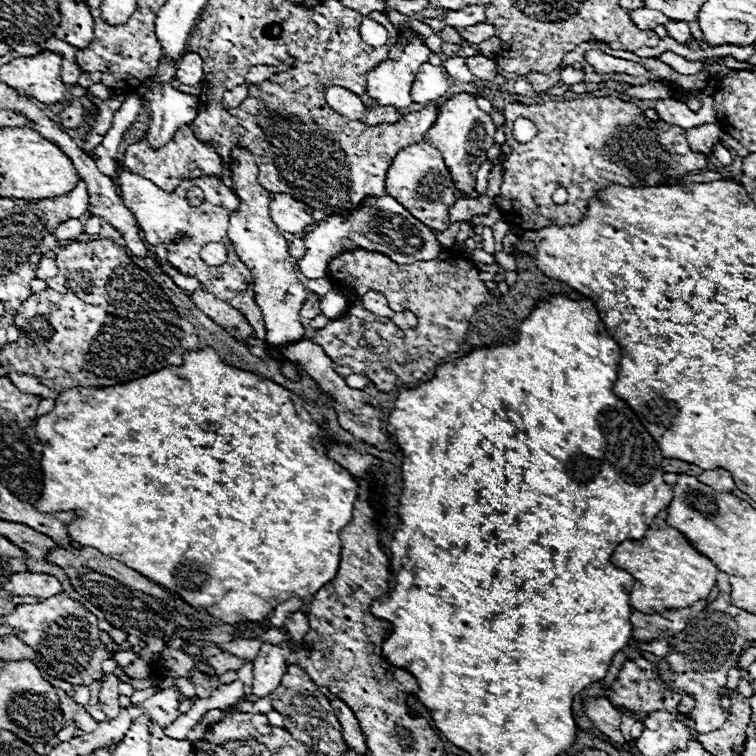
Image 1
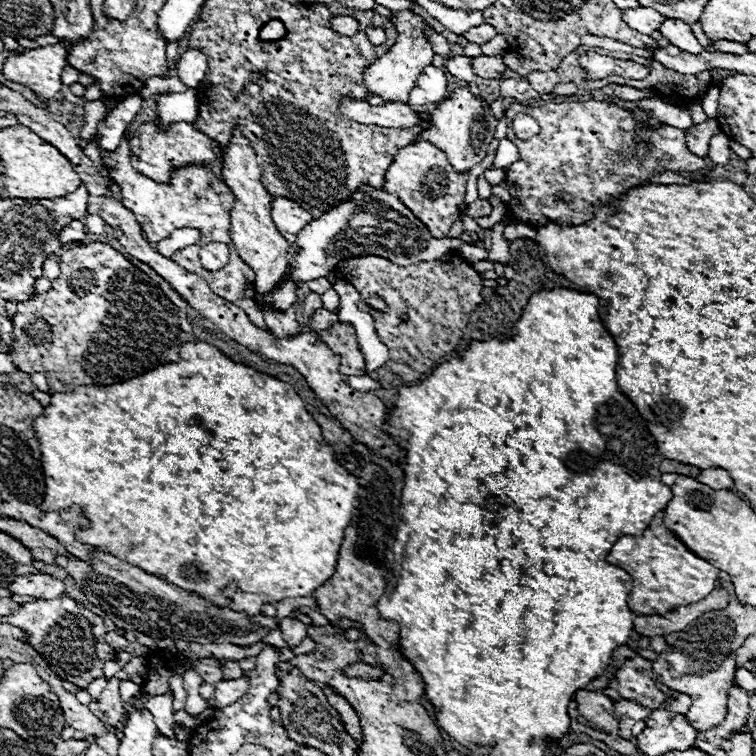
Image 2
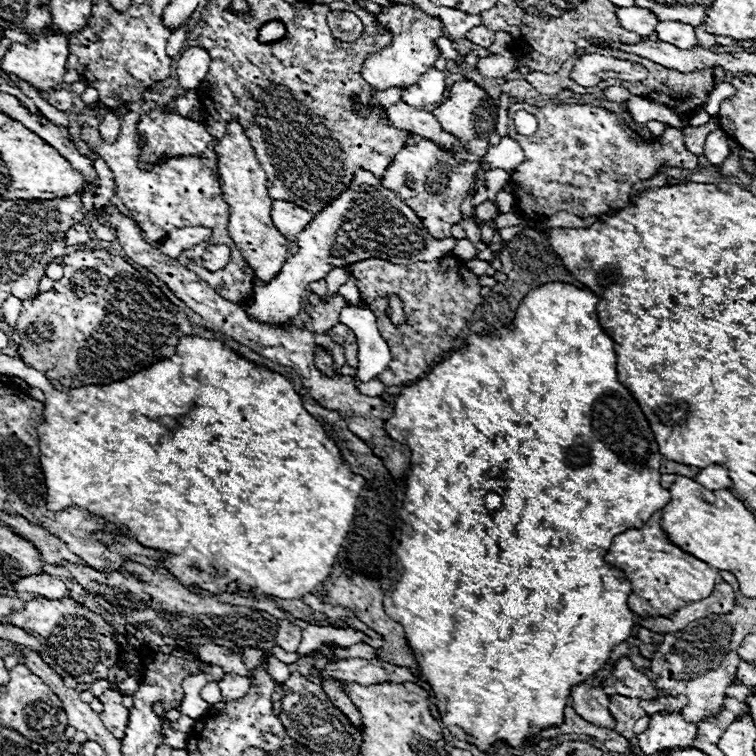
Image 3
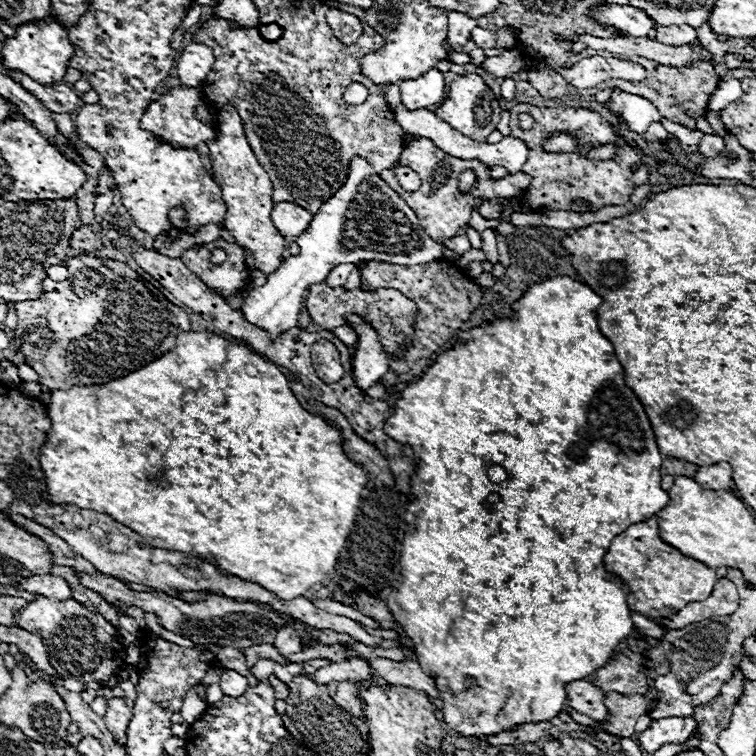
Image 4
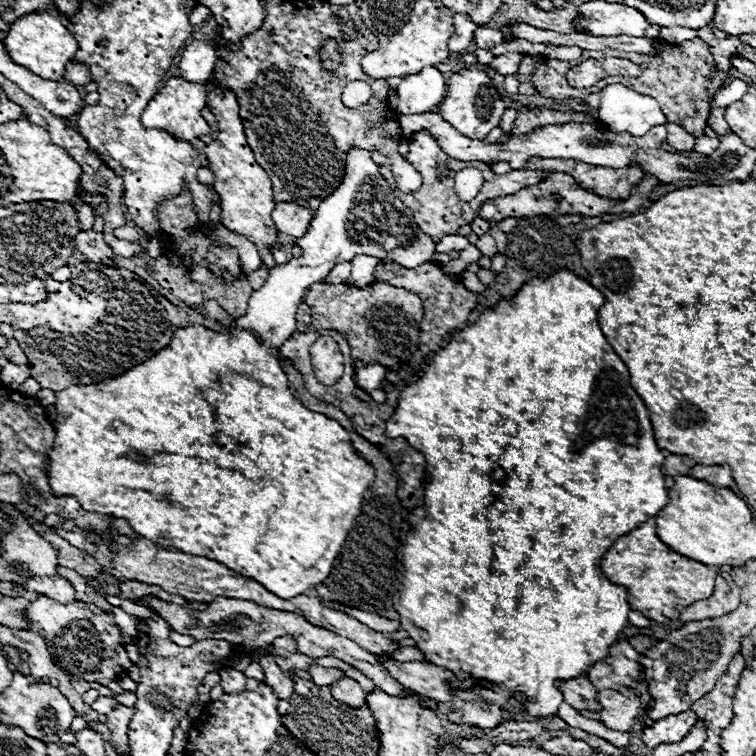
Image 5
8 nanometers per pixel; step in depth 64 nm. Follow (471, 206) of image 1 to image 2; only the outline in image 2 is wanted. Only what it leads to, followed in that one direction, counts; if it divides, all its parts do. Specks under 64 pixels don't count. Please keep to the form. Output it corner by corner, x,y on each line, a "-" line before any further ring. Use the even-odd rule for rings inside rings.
476,200
476,202
472,202
472,204
468,204
466,206
466,214
470,216
470,218
482,218
482,216
488,216
492,212
492,206
488,204
488,200

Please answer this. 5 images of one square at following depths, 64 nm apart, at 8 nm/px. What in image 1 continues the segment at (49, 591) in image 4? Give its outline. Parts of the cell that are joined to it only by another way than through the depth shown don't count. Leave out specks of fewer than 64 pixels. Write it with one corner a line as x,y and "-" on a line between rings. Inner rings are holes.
34,572
12,574
12,578
2,588
16,596
38,596
38,598
50,598
52,594
62,592
62,586
54,576

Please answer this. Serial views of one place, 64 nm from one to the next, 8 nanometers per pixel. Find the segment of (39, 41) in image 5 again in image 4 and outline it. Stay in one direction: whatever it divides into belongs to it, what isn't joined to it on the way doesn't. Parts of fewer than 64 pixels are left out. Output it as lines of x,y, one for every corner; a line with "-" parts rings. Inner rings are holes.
56,20
50,22
28,22
16,28
16,38
8,38
2,50
2,62
10,70
20,70
36,82
56,84
62,82
66,74
66,62
72,58
74,46
68,40
68,32

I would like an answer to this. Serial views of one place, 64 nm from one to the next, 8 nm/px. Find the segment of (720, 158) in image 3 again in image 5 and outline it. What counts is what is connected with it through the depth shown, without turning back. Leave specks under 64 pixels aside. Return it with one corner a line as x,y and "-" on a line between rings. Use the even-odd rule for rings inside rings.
702,136
702,138
698,138
698,140
696,140
694,150
696,150
696,152
700,152
700,154
712,154
718,146
720,146
720,140
718,140
718,138

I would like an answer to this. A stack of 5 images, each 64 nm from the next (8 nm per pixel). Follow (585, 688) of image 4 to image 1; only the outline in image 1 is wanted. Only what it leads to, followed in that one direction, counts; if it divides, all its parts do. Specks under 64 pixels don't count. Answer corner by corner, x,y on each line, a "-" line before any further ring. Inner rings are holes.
586,698
584,714
604,736
608,736
608,742
614,748
622,748
626,744
620,732
620,712
608,702
608,698

